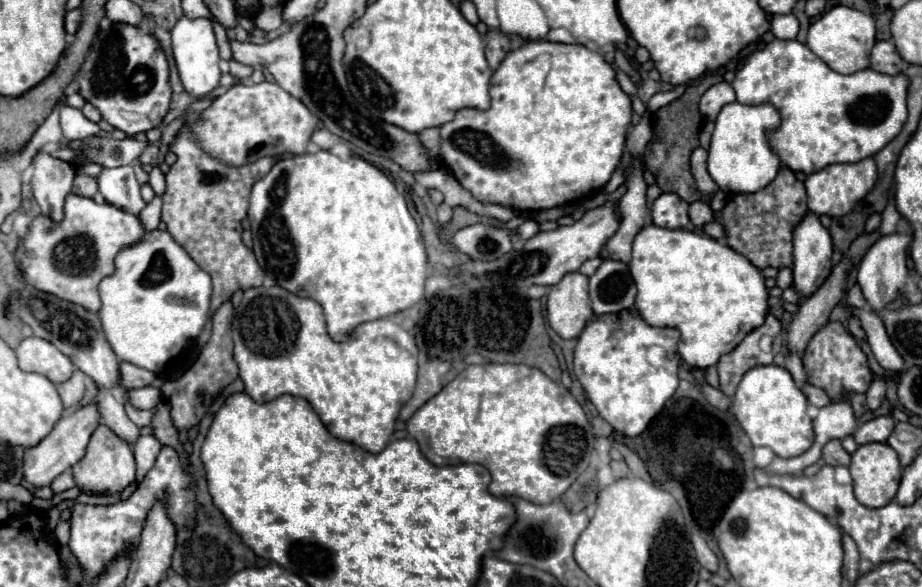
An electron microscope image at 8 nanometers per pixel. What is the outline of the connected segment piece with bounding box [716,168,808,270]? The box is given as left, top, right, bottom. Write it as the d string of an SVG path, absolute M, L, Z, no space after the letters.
M780 168L776 180L756 194L736 194L716 220L724 224L728 246L746 256L756 268L792 266L792 230L806 214L806 188L788 168Z

